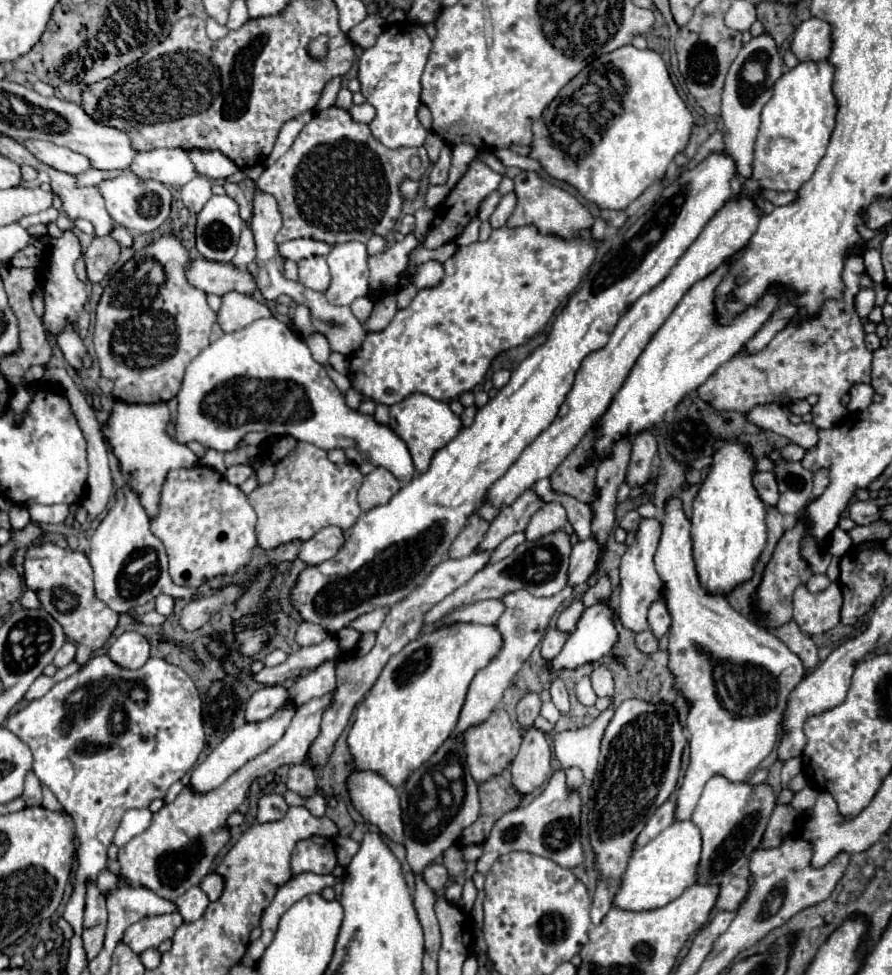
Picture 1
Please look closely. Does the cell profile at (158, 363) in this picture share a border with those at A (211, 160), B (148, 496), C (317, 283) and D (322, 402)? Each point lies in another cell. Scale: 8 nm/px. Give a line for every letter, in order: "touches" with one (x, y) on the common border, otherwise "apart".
A: apart
B: touches (139, 403)
C: apart
D: touches (189, 363)

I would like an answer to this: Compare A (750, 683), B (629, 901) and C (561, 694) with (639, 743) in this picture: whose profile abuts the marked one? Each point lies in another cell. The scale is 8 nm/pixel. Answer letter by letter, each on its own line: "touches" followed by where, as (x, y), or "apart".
A: touches (685, 734)
B: touches (626, 866)
C: apart

